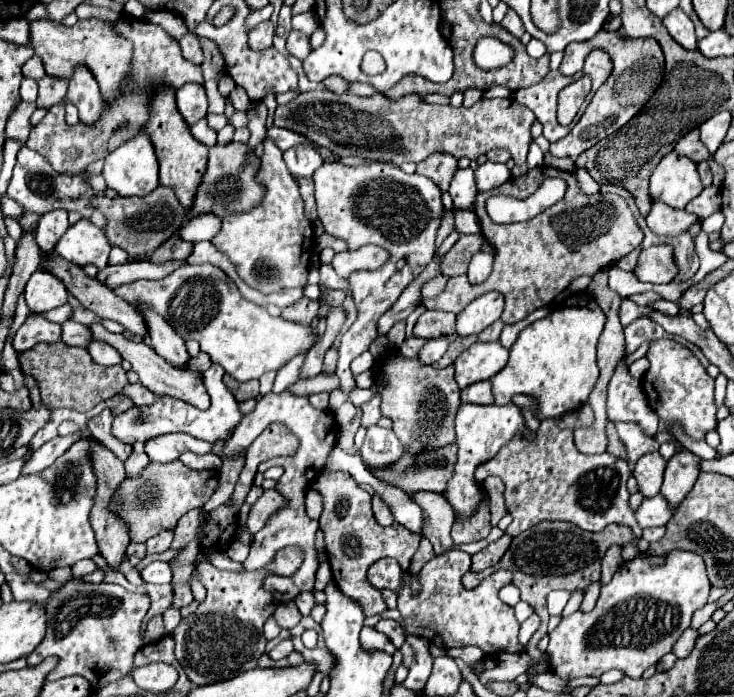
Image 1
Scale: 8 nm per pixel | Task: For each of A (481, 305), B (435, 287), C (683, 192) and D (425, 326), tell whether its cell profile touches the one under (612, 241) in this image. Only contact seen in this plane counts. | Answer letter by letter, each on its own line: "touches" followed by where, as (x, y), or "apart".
A: touches (482, 294)
B: touches (440, 292)
C: apart
D: touches (441, 310)

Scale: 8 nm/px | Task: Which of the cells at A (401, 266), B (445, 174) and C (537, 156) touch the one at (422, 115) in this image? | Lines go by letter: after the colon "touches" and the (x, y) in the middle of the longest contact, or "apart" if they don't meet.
A: touches (387, 162)
B: touches (440, 151)
C: touches (528, 151)

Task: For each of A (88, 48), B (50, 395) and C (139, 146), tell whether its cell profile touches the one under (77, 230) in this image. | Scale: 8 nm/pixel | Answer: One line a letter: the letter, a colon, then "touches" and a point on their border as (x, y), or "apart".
A: apart
B: apart
C: apart

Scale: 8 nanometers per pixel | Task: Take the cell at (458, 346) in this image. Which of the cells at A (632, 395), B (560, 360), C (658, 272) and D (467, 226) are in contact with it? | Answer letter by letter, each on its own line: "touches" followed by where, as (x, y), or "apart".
A: apart
B: apart
C: apart
D: apart

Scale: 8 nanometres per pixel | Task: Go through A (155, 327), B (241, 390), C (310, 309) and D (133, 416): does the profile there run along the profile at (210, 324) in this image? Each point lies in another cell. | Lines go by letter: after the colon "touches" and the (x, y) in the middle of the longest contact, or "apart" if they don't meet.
A: touches (164, 321)
B: touches (240, 380)
C: touches (294, 320)
D: touches (220, 365)

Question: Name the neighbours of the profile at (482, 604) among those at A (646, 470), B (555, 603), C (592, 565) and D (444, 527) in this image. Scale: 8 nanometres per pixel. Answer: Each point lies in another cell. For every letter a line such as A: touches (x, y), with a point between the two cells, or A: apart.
A: apart
B: apart
C: touches (484, 578)
D: touches (445, 551)

